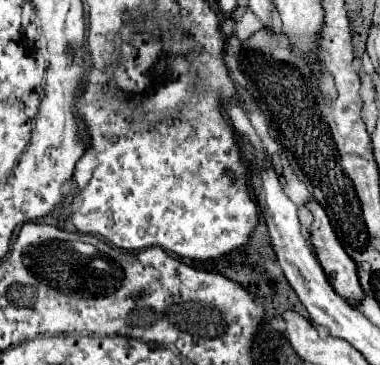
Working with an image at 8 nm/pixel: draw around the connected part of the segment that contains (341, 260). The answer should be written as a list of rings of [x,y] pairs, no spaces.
[[[309,202],[307,208],[313,214],[313,230],[311,230],[311,242],[315,246],[317,258],[329,278],[329,284],[333,284],[335,292],[345,298],[347,302],[361,304],[363,302],[363,290],[357,278],[357,264],[349,258],[345,248],[341,246],[337,234],[331,228],[331,222],[325,214],[325,210],[317,202]]]

